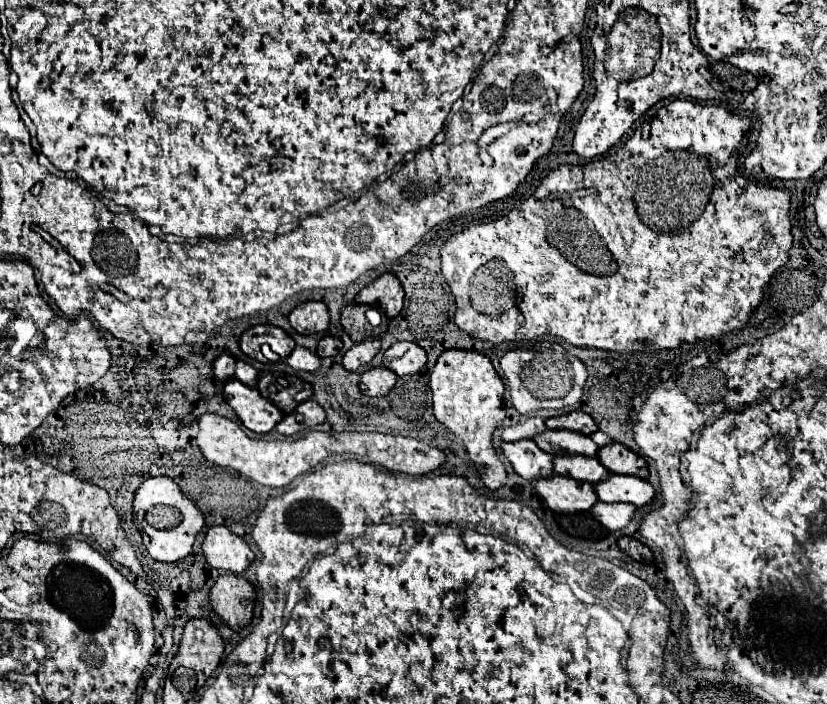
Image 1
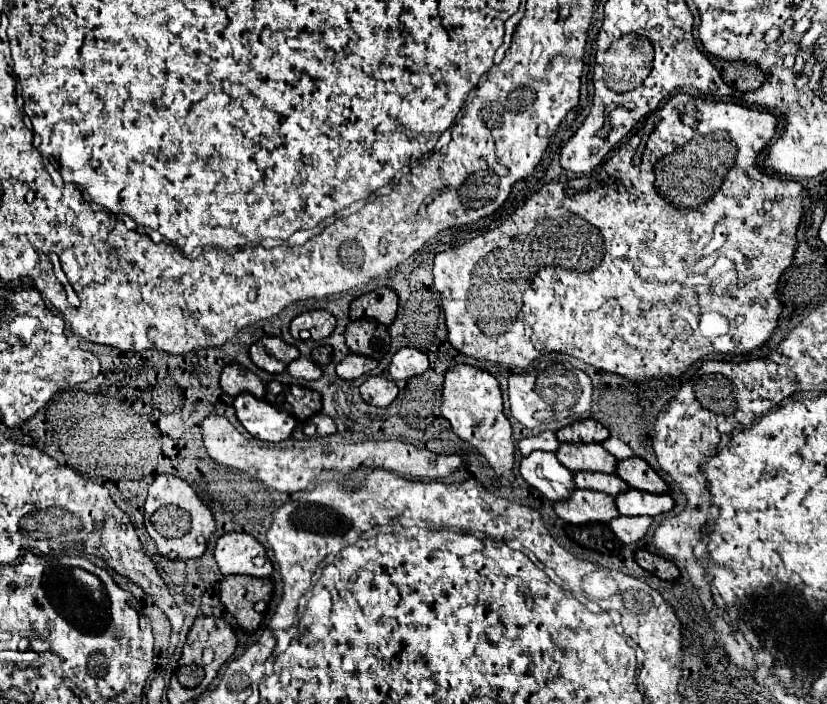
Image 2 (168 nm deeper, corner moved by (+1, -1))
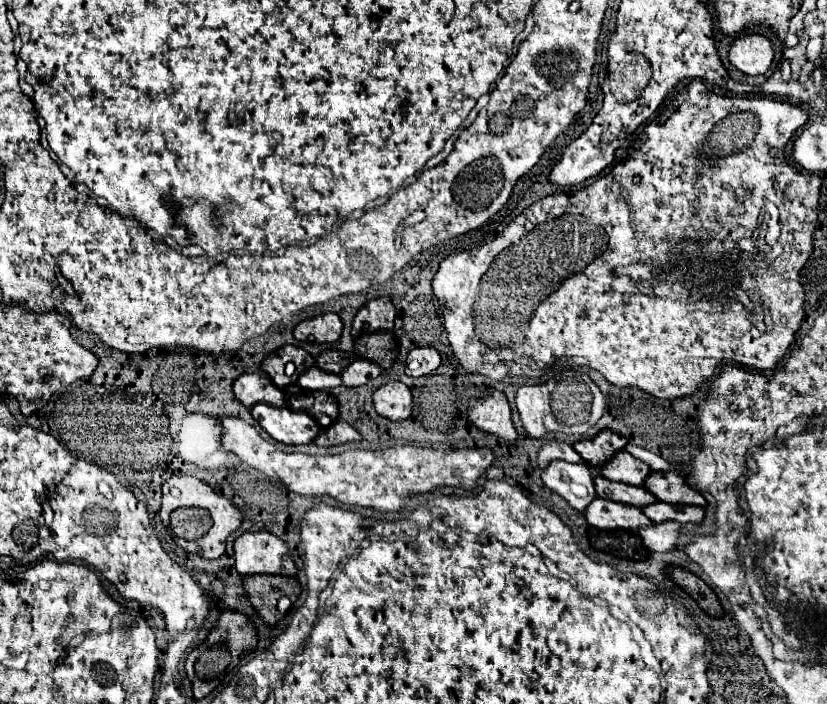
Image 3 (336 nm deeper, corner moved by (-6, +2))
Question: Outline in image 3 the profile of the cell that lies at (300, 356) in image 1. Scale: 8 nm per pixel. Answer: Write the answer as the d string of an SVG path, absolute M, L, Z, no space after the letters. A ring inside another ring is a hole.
M311 366L307 372L299 374L297 384L307 390L329 390L341 384L341 376L331 376L331 372L323 372L317 366Z

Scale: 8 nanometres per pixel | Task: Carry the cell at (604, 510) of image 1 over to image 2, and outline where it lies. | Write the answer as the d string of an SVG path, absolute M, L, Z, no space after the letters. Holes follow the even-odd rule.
M620 515L620 519L612 519L610 529L616 533L616 537L622 543L634 545L646 535L652 521L654 521L652 517L624 517L624 515Z

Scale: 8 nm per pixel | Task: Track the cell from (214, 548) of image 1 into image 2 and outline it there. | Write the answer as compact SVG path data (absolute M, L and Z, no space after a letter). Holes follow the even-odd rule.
M244 533L222 535L216 541L216 561L224 575L252 575L270 577L274 573L272 561L266 557L266 549L258 539ZM258 559L264 559L258 563Z

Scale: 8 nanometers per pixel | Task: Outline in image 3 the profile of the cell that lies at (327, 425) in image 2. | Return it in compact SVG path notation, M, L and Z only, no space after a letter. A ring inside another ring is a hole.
M337 420L335 424L331 424L331 428L325 428L319 432L319 436L315 438L315 444L327 444L327 446L335 446L335 444L343 444L343 442L357 442L361 440L359 432L355 432L355 428L351 428L347 422Z

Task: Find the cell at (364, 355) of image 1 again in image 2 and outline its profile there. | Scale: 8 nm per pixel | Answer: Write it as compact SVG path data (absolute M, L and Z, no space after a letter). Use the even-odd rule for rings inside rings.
M350 353L344 361L340 361L336 365L336 375L344 381L354 381L362 375L368 375L378 363L374 359L368 359L368 357L362 357L362 355L356 355L356 353Z

